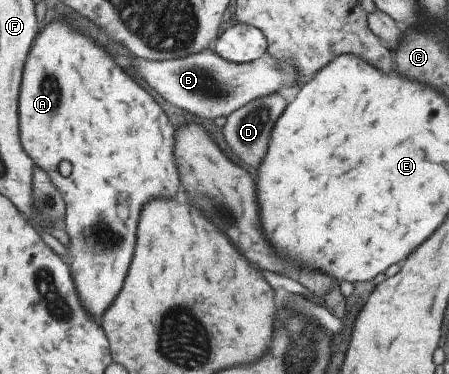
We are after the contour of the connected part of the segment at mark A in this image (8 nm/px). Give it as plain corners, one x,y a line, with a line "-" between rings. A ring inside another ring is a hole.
62,18
47,21
42,31
33,38
29,52
27,52
18,89
18,130
19,141
21,146
23,146
23,150
33,160
33,165
39,166
49,176
49,180
59,190
59,194
63,198
65,212
61,229
69,236
69,246
67,246
69,264
67,266
69,266
69,272
73,276
73,284
75,284
79,302
81,302
81,306
85,308
85,312
91,318
102,316
105,308
117,296
117,292
121,289
121,284
123,284
125,279
125,274
127,274
129,262
131,261
131,256
133,256
139,210
143,208
143,204
147,200
153,200
153,198
175,198
175,194
179,190
179,178
177,178
175,164
173,164
173,158
171,158
171,148
175,144
175,130
169,124
165,112
161,110
155,100
113,61
113,57
106,50
103,50
100,44
77,30
68,20
63,20
-
63,160
71,164
71,172
67,176
61,176
58,172
58,164
63,162

